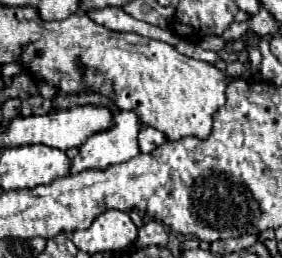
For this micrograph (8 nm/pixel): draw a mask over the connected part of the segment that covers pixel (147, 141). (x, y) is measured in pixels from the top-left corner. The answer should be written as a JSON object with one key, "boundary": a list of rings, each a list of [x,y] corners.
{"boundary":[[[141,126],[139,130],[139,148],[141,152],[151,152],[155,150],[159,144],[163,144],[167,138],[163,132],[159,132],[157,128],[151,126]]]}

